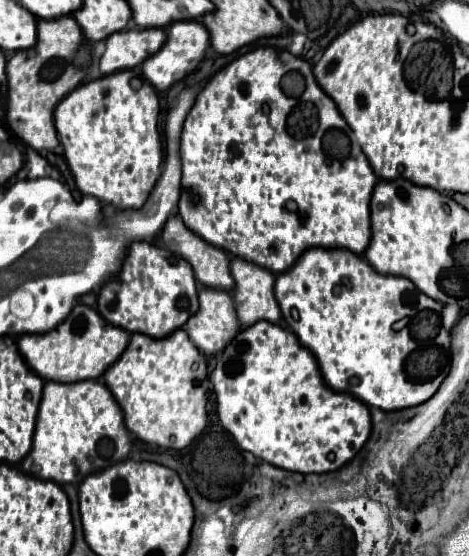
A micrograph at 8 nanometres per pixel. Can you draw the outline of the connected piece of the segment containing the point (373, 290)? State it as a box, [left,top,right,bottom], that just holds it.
[275,248,449,410]

